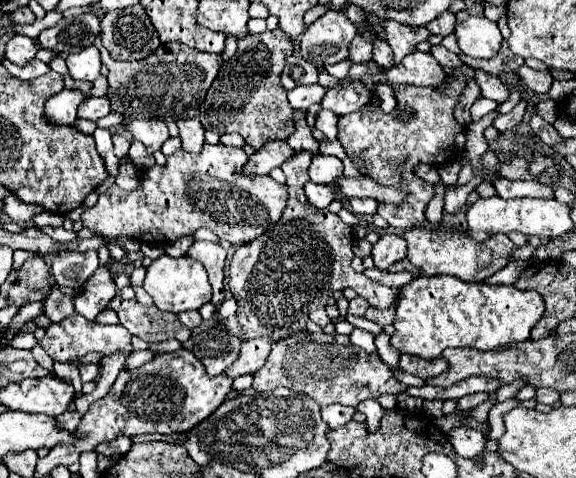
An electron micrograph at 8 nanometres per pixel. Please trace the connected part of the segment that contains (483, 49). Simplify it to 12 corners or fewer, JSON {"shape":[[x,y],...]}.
{"shape":[[469,16],[453,32],[461,52],[493,58],[503,42],[497,22]]}

